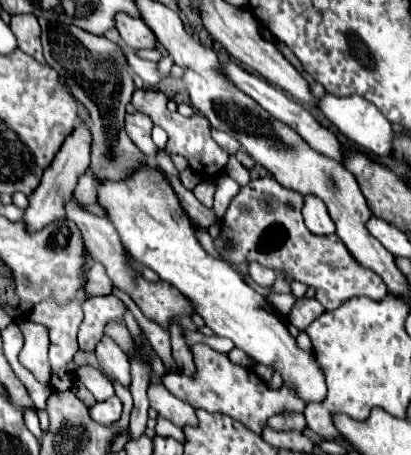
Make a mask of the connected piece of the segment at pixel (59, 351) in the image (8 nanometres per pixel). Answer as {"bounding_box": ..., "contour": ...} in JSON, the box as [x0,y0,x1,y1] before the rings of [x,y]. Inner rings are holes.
{"bounding_box":[27,298,83,390],"contour":[[[53,298],[39,302],[31,314],[27,314],[27,320],[35,322],[35,324],[43,324],[49,330],[49,360],[51,360],[51,388],[53,390],[71,390],[75,384],[75,372],[71,372],[67,368],[67,364],[73,360],[77,348],[77,328],[83,320],[83,310],[81,310],[81,302],[77,298],[69,300],[65,306],[57,304]]]}

